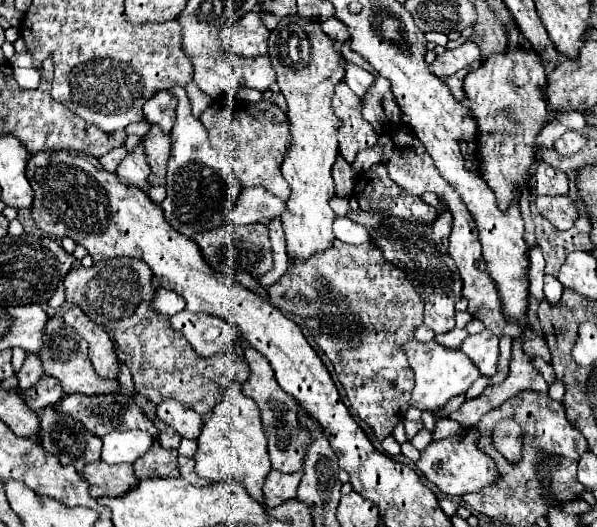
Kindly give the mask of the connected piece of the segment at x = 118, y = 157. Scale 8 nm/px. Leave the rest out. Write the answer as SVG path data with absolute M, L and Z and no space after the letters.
M120 146L120 148L110 150L106 156L98 158L98 160L100 160L100 164L102 164L108 172L114 172L126 154L128 154L128 152L126 152L126 146Z

